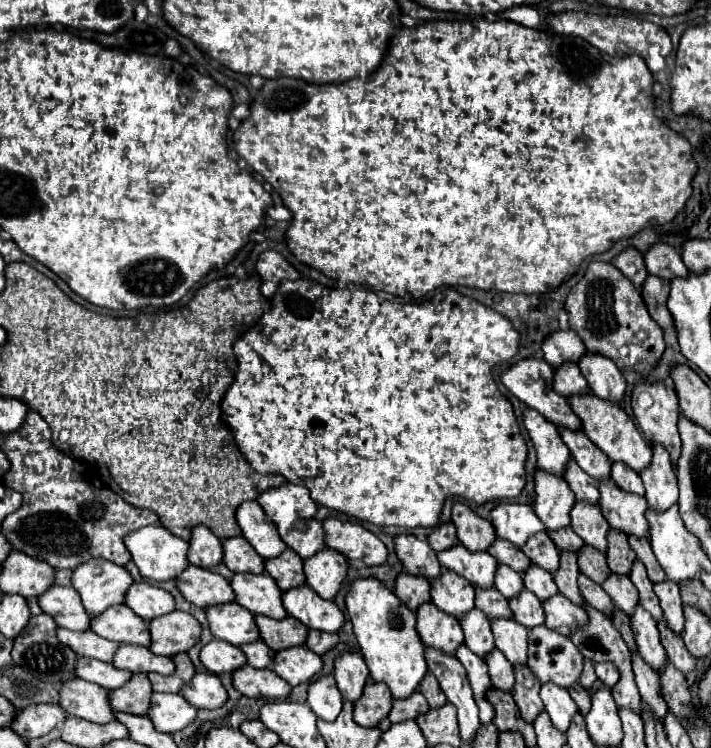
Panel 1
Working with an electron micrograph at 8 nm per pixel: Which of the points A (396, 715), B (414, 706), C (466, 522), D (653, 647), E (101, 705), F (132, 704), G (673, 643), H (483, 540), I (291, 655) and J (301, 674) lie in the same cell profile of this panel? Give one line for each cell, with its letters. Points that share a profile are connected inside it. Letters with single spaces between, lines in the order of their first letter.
A B
C H
D
E
F
G
I J

